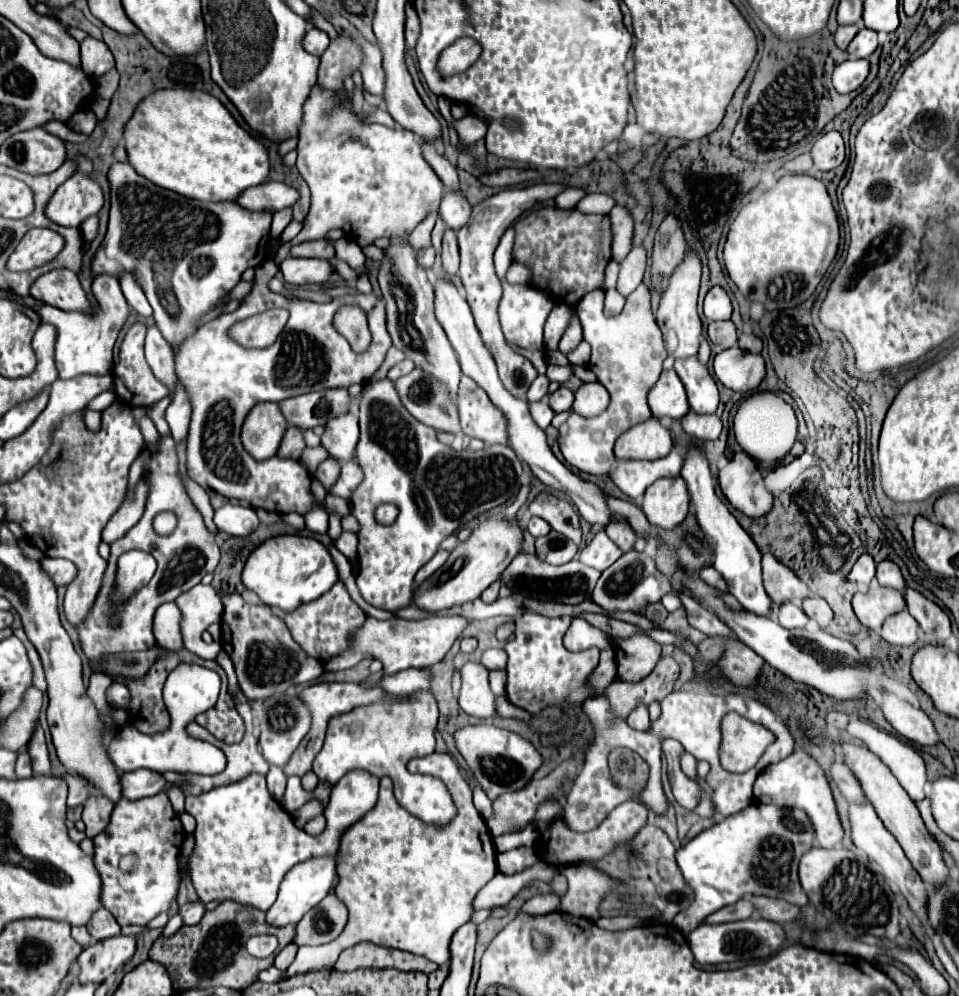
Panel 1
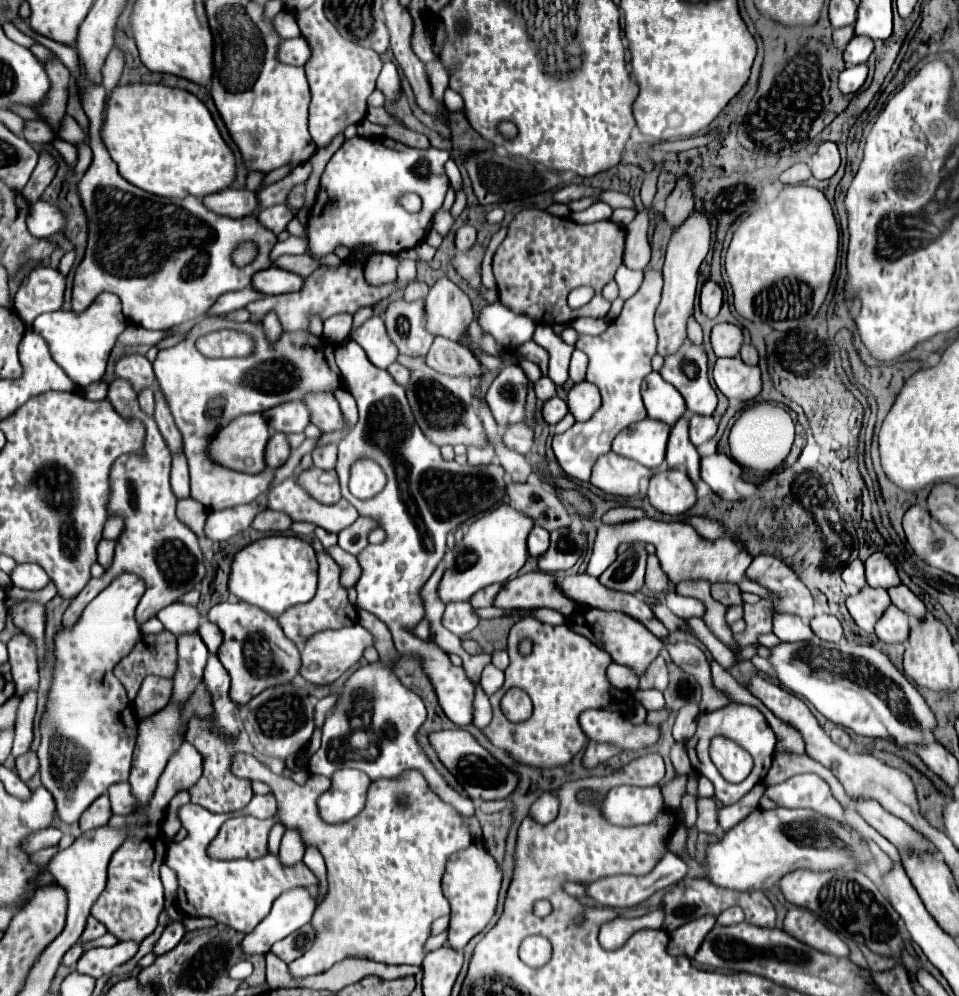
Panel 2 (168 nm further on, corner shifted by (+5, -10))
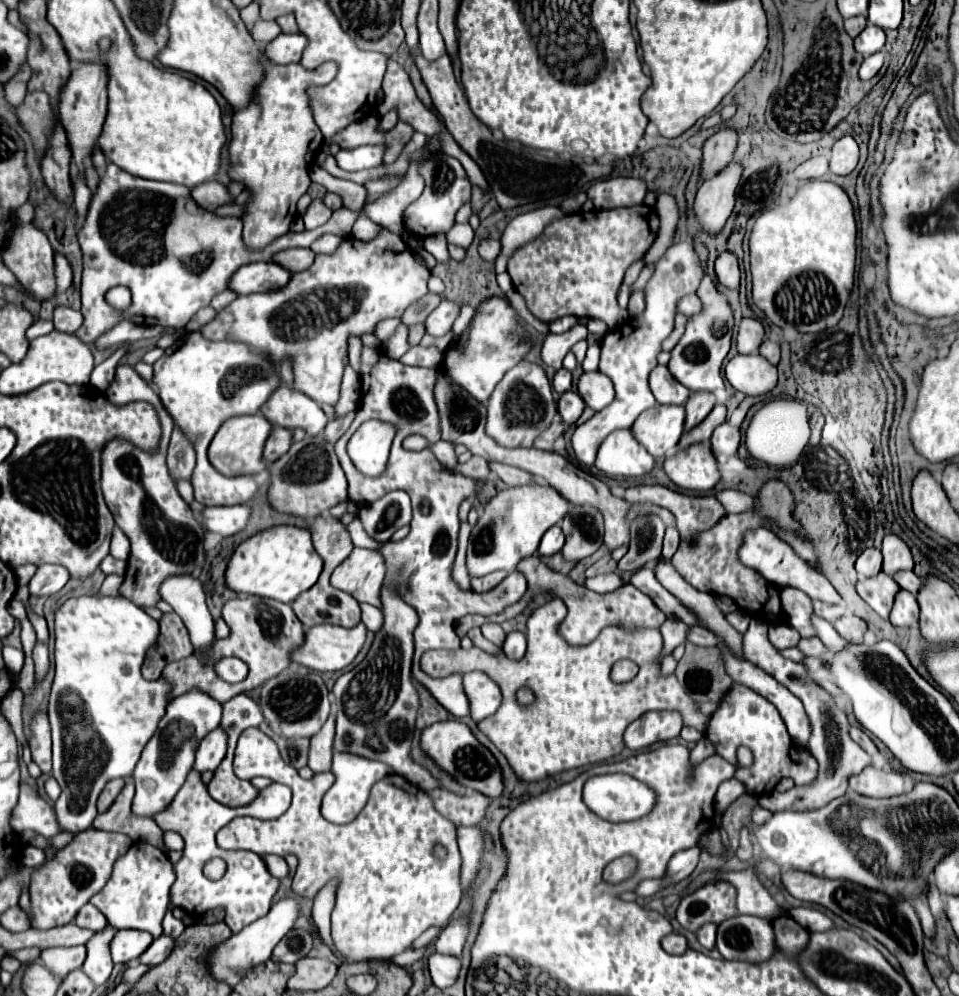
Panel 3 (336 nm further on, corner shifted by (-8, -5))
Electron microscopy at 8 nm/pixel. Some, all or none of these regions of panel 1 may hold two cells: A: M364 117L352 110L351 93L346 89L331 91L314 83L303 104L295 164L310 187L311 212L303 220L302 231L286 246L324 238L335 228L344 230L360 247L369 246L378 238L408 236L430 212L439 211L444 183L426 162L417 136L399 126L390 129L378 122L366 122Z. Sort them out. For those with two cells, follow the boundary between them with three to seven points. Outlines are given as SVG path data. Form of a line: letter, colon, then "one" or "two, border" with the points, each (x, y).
A: one

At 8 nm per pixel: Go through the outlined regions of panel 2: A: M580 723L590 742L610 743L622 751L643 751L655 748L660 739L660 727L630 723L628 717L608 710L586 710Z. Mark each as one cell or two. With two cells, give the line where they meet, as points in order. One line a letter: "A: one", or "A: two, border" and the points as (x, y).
A: one

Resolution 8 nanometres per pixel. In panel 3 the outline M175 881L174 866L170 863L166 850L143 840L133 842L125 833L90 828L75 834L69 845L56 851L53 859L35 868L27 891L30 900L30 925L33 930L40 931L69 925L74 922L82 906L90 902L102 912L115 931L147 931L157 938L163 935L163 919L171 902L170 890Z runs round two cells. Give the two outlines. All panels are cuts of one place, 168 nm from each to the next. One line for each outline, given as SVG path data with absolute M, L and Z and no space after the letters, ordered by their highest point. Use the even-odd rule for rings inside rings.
M95 828L78 832L69 845L57 850L53 859L35 868L29 894L29 921L33 930L48 931L61 925L69 925L90 902L90 898L101 891L108 882L114 862L126 854L133 840L121 832L108 832Z
M143 840L133 842L128 852L115 860L108 882L90 898L115 931L147 931L152 937L163 935L163 919L170 905L170 890L176 881L174 866L167 851Z

